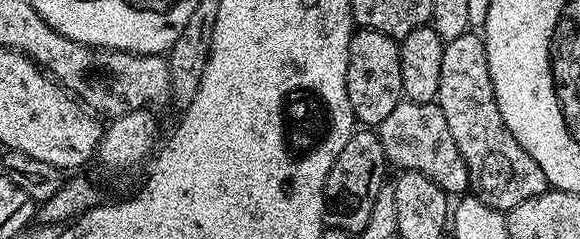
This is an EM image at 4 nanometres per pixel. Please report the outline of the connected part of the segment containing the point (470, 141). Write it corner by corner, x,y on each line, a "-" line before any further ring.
469,31
458,35
458,39
447,42
442,51
442,75
438,83
436,101
442,115
446,115
446,123
450,127
450,135
454,135
454,143
458,143
458,151
462,151
462,159
466,159
468,183
471,192
484,205
492,209
507,211
518,207
518,203
526,203
526,199
534,199
547,193
550,186
546,175
542,175
542,167
522,151
518,139
510,135
502,115
498,111
498,103
494,99
494,87
490,79
490,67
486,63
486,47
484,38
479,32

